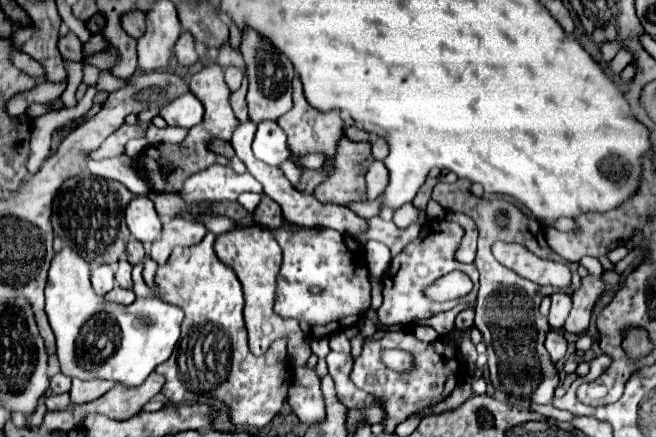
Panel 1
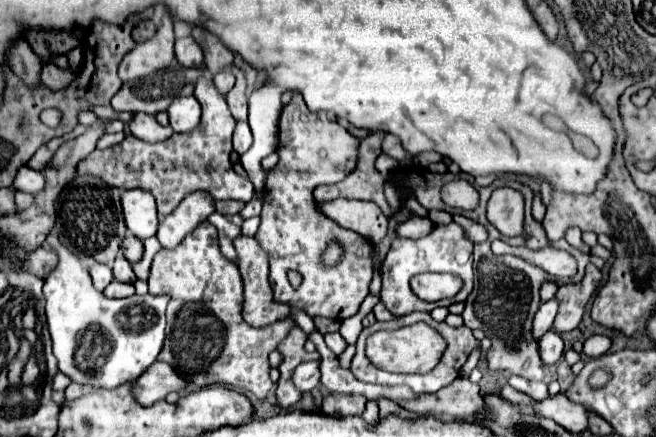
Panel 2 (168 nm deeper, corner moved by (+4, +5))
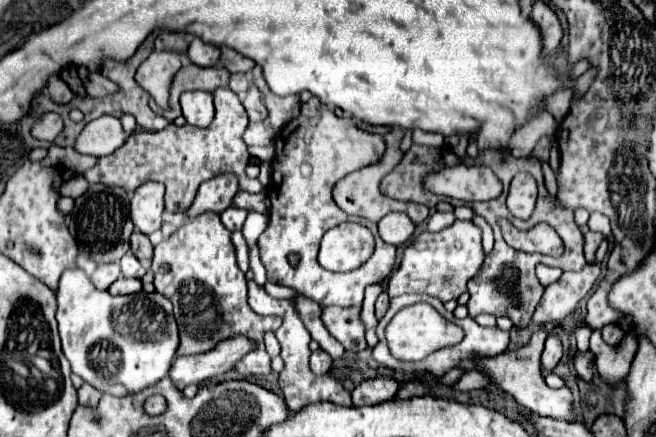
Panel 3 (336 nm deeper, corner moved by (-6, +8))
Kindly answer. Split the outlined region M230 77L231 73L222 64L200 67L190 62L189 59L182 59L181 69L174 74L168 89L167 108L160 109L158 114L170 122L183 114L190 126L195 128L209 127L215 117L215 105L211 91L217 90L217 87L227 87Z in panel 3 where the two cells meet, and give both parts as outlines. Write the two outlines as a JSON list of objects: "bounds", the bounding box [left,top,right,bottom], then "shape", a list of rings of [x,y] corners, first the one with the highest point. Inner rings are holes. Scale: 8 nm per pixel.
[{"bounds":[158,59,231,122],"shape":[[[182,59],[181,69],[174,74],[168,89],[167,108],[160,109],[158,114],[173,122],[181,115],[179,97],[184,92],[217,90],[217,87],[227,87],[231,73],[222,64],[216,66],[200,67],[190,62],[189,59]]]},{"bounds":[179,90,215,128],"shape":[[[200,90],[184,92],[179,97],[179,105],[187,124],[195,128],[209,127],[215,117],[212,92]]]}]

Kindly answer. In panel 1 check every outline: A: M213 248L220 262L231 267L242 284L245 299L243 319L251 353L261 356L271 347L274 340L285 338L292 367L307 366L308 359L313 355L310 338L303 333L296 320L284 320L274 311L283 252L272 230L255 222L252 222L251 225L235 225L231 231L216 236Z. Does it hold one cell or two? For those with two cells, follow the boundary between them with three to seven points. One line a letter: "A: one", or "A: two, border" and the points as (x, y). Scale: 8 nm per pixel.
A: one

